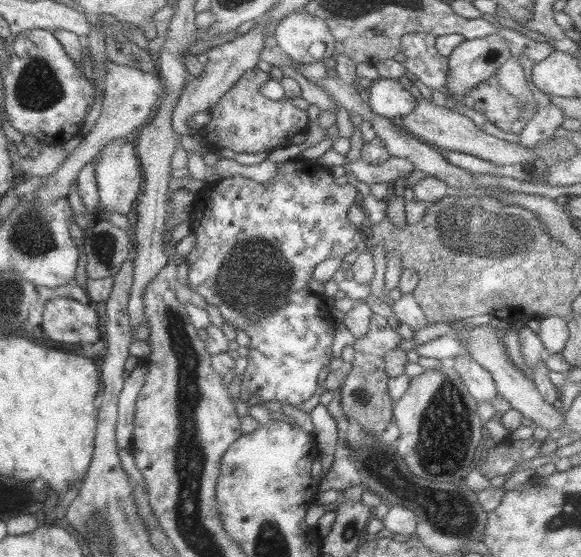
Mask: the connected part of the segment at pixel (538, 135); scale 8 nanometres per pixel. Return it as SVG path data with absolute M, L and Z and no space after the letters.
M551 103L544 108L538 107L533 118L518 135L518 144L532 148L536 143L554 137L554 131L565 120L563 111Z

